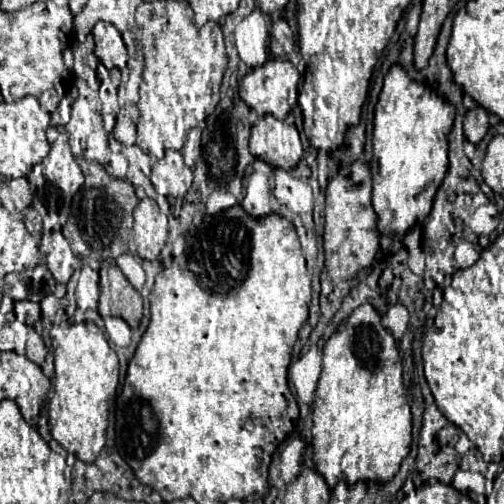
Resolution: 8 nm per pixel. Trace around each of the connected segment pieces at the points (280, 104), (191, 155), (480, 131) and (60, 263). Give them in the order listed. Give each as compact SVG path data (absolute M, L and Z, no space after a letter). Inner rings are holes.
M272 58L264 66L252 68L242 78L238 94L240 100L244 100L246 106L250 106L250 110L254 110L258 116L272 114L278 120L284 120L298 100L298 82L300 82L300 74L286 58Z
M192 128L188 138L186 138L186 144L182 148L182 156L184 156L184 162L194 168L194 162L196 158L200 156L200 130L198 128Z
M474 108L464 118L464 136L468 142L478 144L488 132L488 112L484 108Z
M50 230L44 232L42 244L40 244L40 254L44 256L44 264L56 278L56 282L66 284L74 272L74 262L76 256L70 250L70 244L62 236L60 230Z

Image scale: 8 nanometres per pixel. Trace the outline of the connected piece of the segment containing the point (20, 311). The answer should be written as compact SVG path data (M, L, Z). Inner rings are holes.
M14 302L14 314L20 322L26 322L28 326L34 326L40 318L40 304L34 304L34 302Z

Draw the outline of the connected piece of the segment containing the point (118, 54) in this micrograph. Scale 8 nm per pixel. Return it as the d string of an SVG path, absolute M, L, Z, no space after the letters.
M98 22L92 30L94 40L96 40L96 50L94 54L98 56L98 60L108 70L110 68L124 68L127 66L128 54L126 54L126 46L122 42L120 32L108 24L108 22Z

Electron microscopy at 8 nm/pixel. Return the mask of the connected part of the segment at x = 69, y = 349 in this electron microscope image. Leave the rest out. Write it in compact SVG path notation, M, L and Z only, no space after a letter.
M62 322L50 330L54 348L54 396L48 404L52 438L82 462L94 462L106 444L108 408L118 386L118 356L92 322Z

